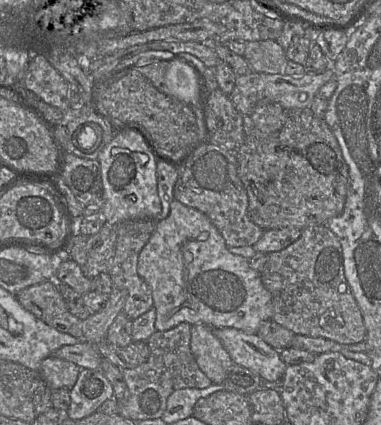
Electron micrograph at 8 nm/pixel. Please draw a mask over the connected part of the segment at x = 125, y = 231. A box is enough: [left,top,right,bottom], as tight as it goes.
[108,219,155,321]

